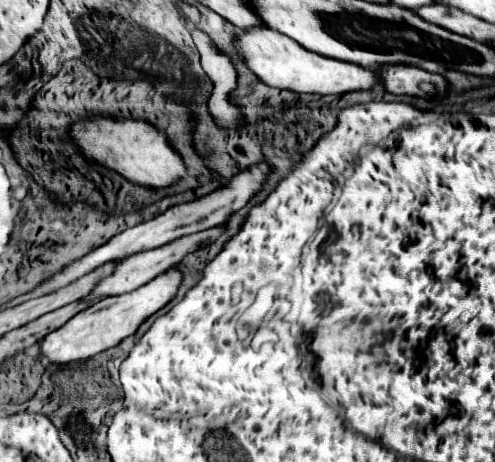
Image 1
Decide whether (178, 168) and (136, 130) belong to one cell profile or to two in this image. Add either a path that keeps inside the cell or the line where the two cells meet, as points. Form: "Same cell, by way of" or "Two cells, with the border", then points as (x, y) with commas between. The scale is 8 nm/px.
Same cell, by way of (155, 151)

